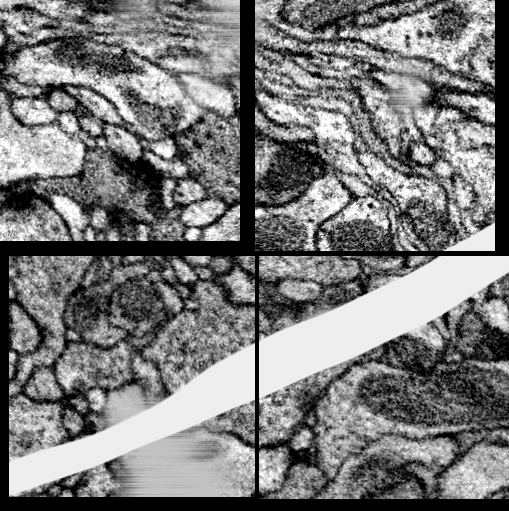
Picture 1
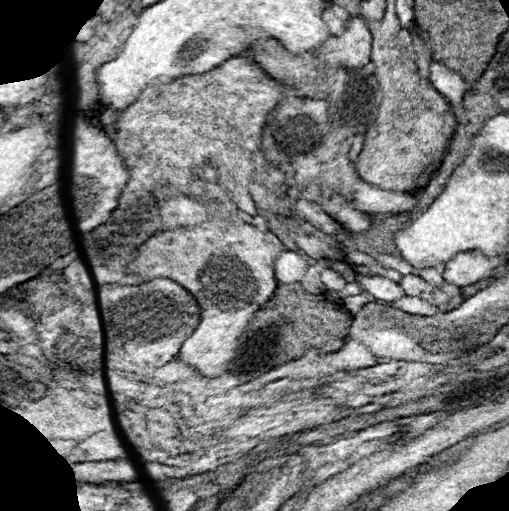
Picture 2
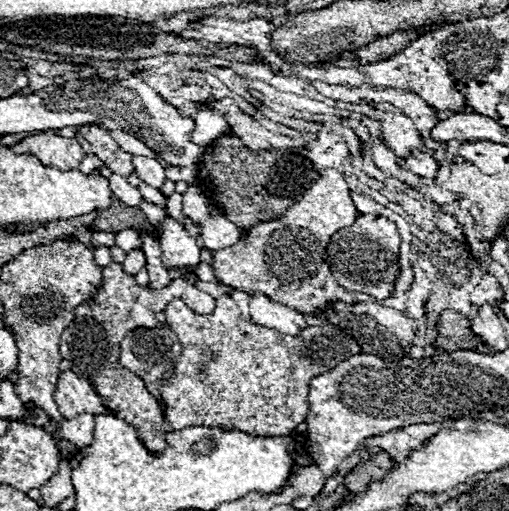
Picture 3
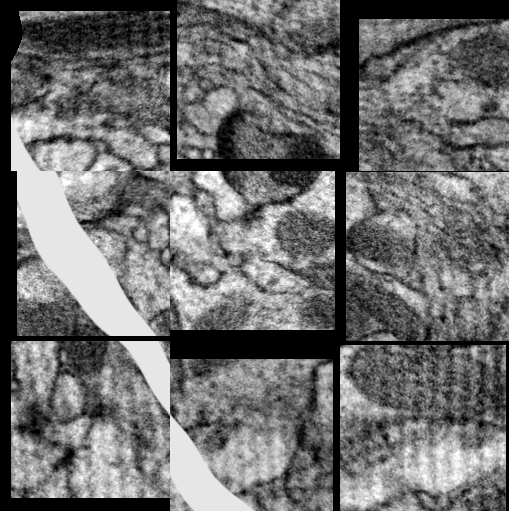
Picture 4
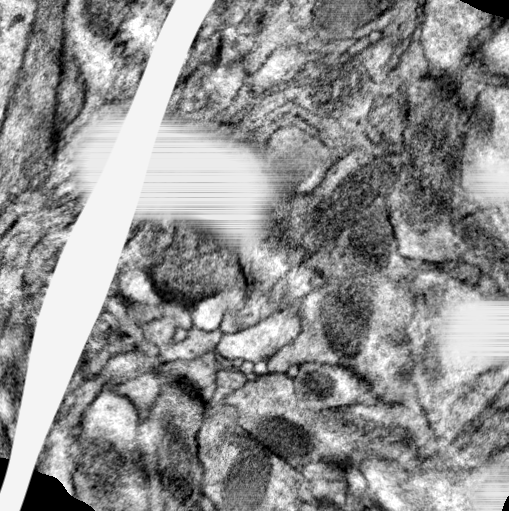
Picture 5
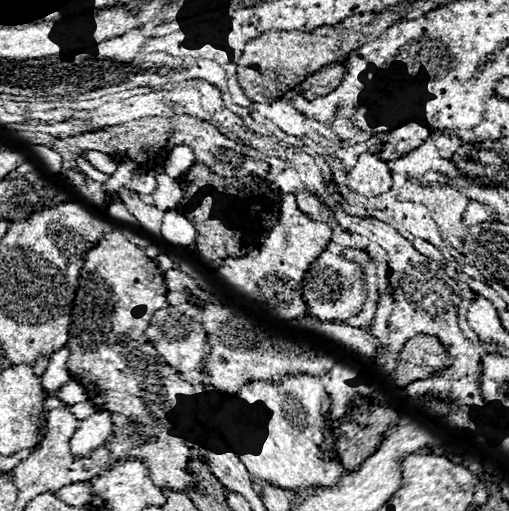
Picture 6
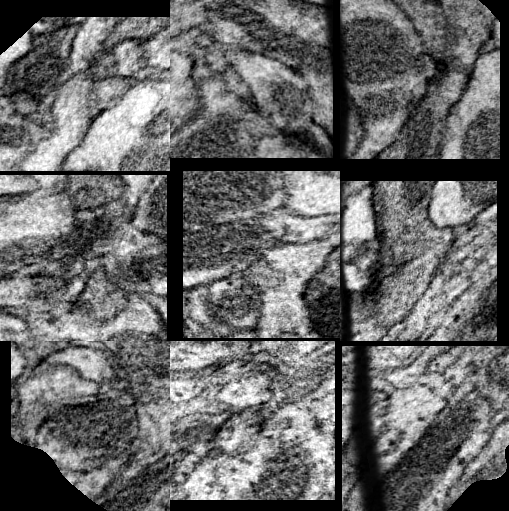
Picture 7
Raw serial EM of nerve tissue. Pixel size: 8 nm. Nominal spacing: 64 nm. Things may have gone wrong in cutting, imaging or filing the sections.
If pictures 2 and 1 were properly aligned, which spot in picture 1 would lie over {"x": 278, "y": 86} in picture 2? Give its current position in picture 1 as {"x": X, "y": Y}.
{"x": 154, "y": 352}

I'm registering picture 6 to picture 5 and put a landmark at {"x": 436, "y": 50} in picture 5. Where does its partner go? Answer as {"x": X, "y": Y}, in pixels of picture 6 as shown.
{"x": 507, "y": 384}

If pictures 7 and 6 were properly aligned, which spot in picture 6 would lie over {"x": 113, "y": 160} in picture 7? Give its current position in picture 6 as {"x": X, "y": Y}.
{"x": 305, "y": 441}

